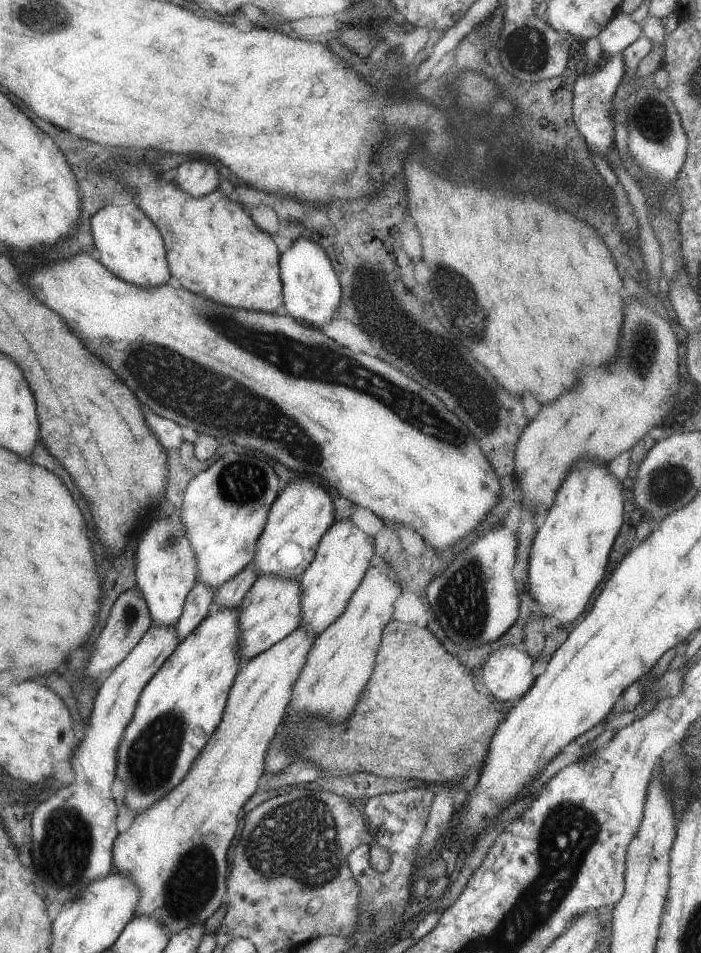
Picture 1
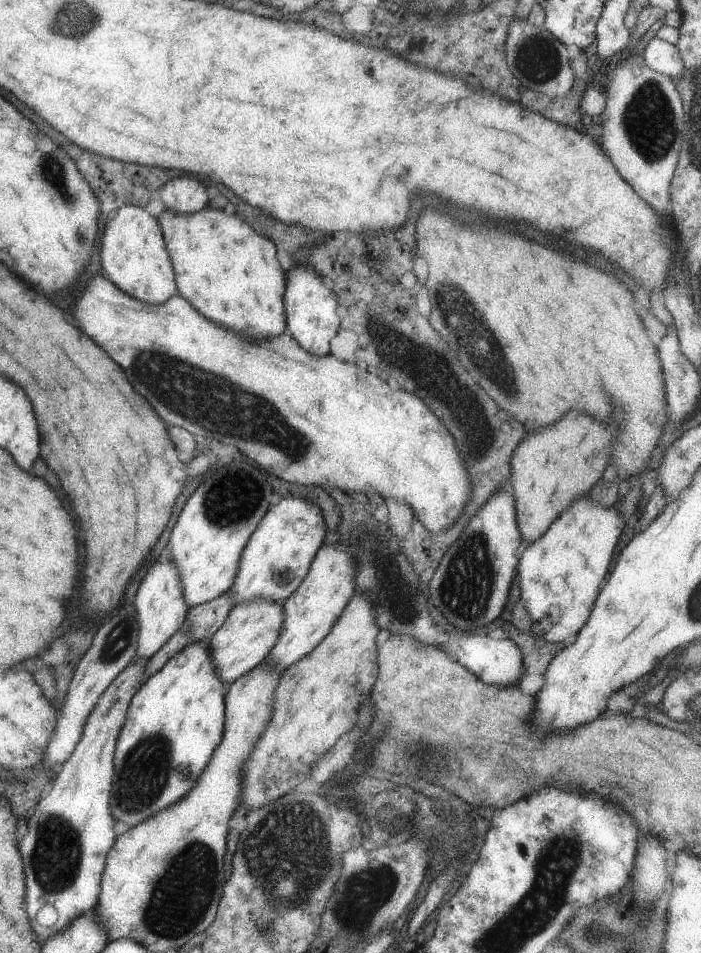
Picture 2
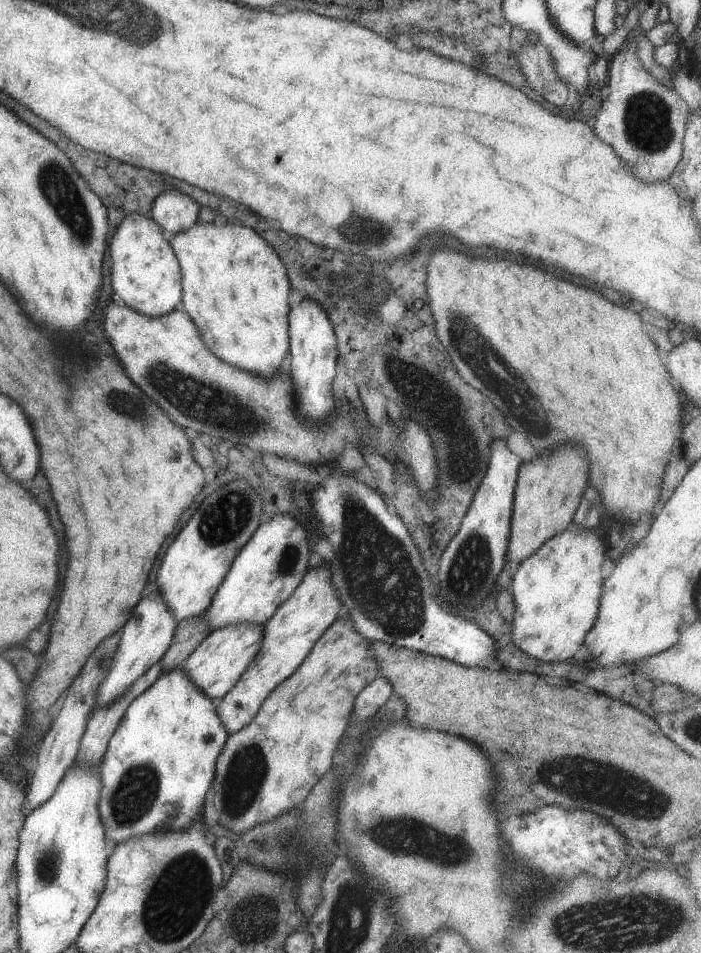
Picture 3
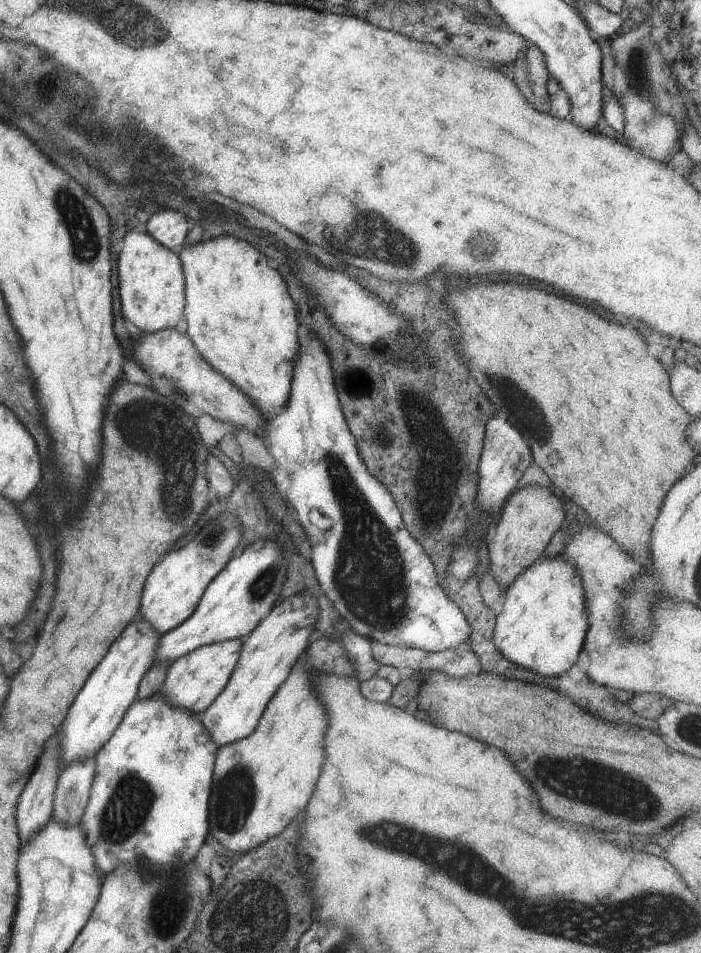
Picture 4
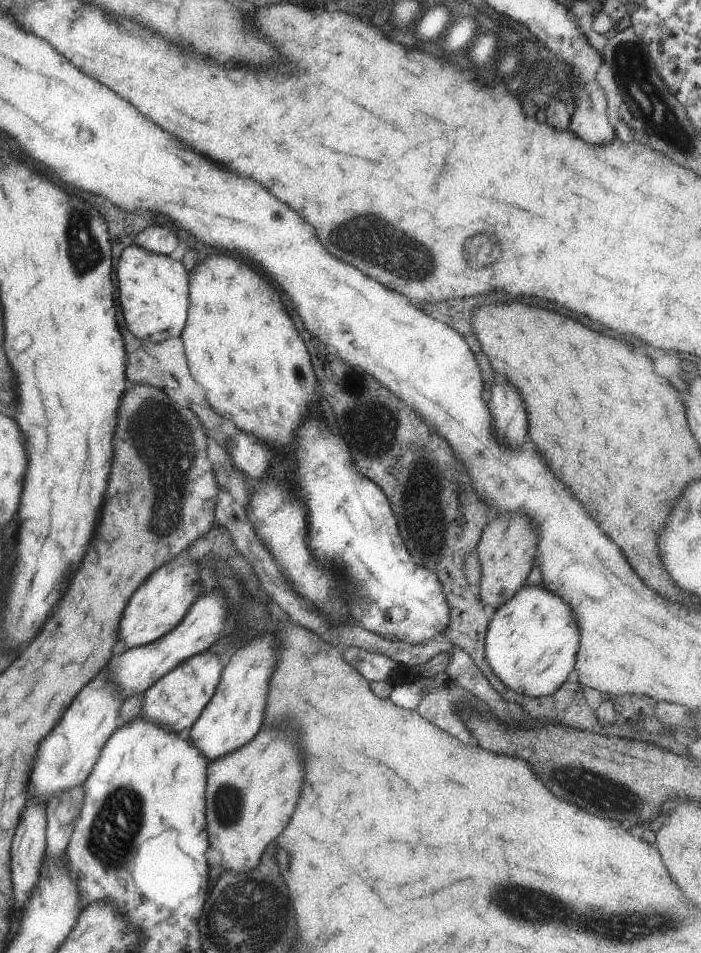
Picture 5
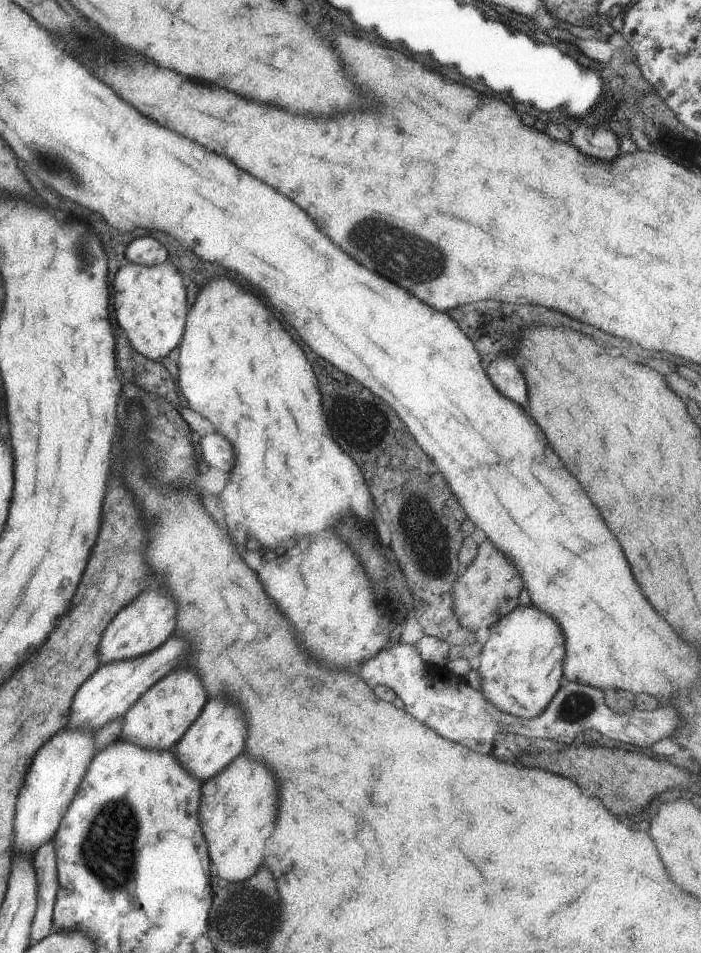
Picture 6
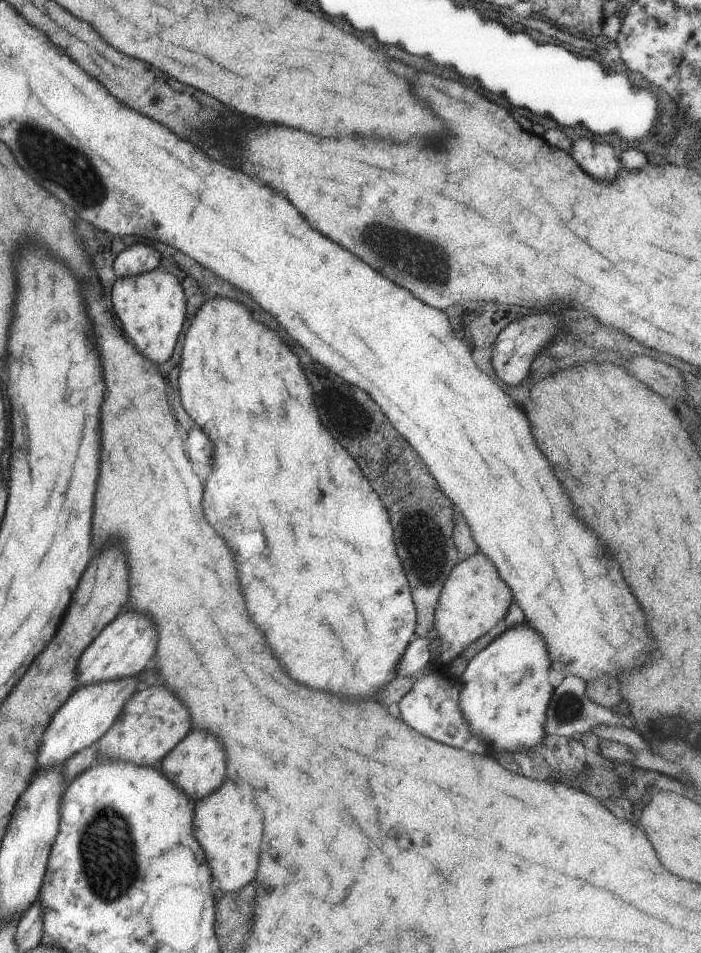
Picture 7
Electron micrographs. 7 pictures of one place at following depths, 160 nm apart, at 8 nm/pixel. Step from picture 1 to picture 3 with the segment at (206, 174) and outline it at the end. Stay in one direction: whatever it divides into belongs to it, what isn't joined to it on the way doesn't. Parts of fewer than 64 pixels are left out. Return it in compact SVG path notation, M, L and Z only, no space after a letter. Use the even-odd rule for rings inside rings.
M165 190L159 194L150 210L151 218L167 236L185 230L195 223L199 206L185 194L177 190Z

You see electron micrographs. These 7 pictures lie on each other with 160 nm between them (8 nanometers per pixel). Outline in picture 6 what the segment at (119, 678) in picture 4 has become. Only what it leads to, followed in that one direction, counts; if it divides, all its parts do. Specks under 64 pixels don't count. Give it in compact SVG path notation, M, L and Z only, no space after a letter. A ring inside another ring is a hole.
M63 727L63 730L49 738L49 742L39 746L29 772L25 774L25 782L19 788L10 848L13 855L29 855L32 858L42 842L53 838L61 817L75 796L75 791L97 751L93 743L94 732L91 729Z

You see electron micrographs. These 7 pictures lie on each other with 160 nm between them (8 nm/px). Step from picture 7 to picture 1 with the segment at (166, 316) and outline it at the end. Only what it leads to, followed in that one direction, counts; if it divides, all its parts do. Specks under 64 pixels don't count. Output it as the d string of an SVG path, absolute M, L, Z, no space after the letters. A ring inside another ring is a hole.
M134 203L104 205L90 217L95 259L113 276L138 287L152 287L171 280L162 236L148 216Z

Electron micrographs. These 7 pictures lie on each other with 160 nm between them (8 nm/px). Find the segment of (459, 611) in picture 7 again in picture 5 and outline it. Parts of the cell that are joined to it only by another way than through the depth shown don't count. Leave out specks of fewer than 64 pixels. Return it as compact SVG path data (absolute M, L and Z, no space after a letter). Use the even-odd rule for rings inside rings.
M519 513L494 515L483 527L475 550L480 562L477 594L483 606L487 604L496 609L525 584L536 557L537 536L535 534L530 520L527 517L520 517Z

